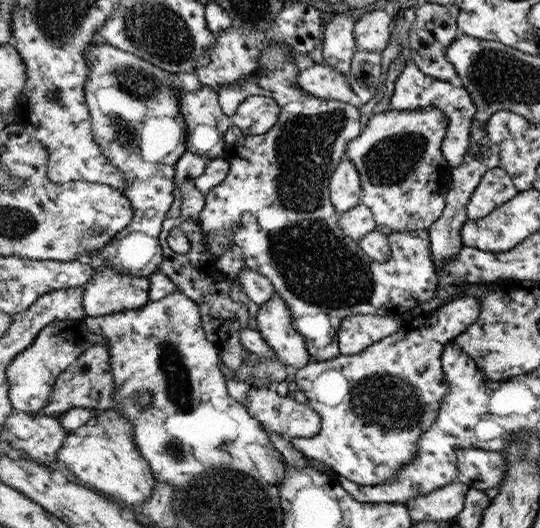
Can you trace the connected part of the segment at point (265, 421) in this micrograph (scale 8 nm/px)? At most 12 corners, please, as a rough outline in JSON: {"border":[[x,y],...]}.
{"border":[[251,388],[247,411],[264,429],[312,438],[322,417],[308,403]]}

